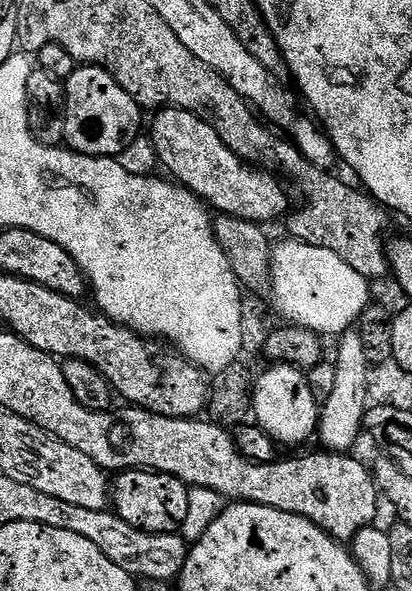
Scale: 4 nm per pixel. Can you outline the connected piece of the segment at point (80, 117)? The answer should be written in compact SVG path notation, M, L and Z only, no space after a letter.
M81 64L76 69L77 71L69 79L66 80L65 78L63 82L66 118L64 141L67 143L68 149L76 150L79 154L95 156L96 158L116 159L117 155L127 148L127 144L131 144L142 133L142 107L138 106L137 101L103 68Z

